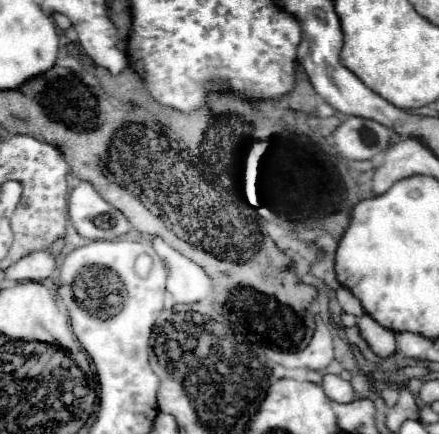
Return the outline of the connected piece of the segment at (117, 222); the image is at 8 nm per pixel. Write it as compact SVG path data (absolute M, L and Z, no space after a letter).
M80 181L72 189L68 207L72 225L84 239L118 239L132 229L126 217L106 203L88 181Z

